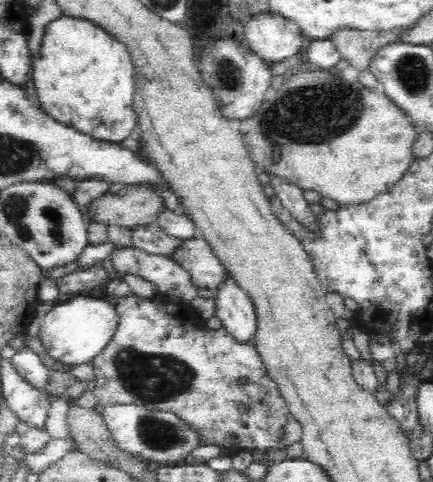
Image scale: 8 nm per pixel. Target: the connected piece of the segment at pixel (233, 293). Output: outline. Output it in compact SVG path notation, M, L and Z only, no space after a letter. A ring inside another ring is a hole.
M232 278L219 288L217 311L223 328L239 344L255 342L257 334L257 316L251 299L241 290Z

